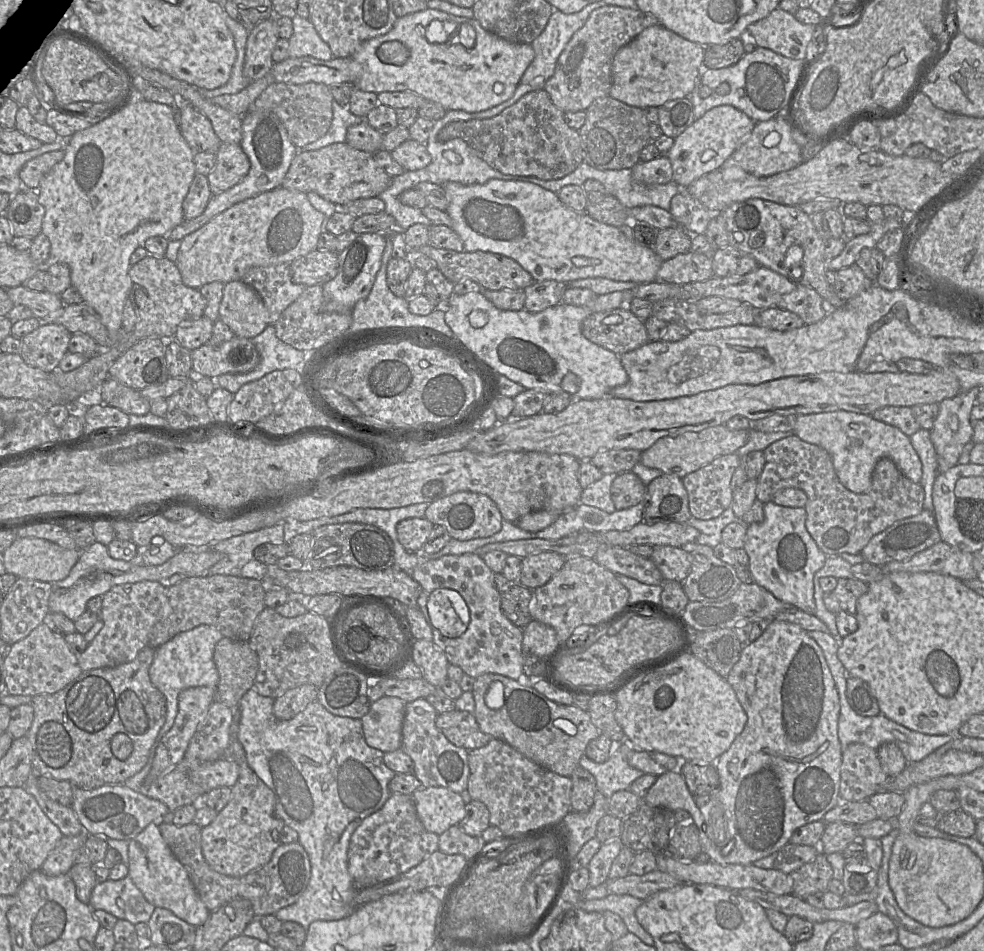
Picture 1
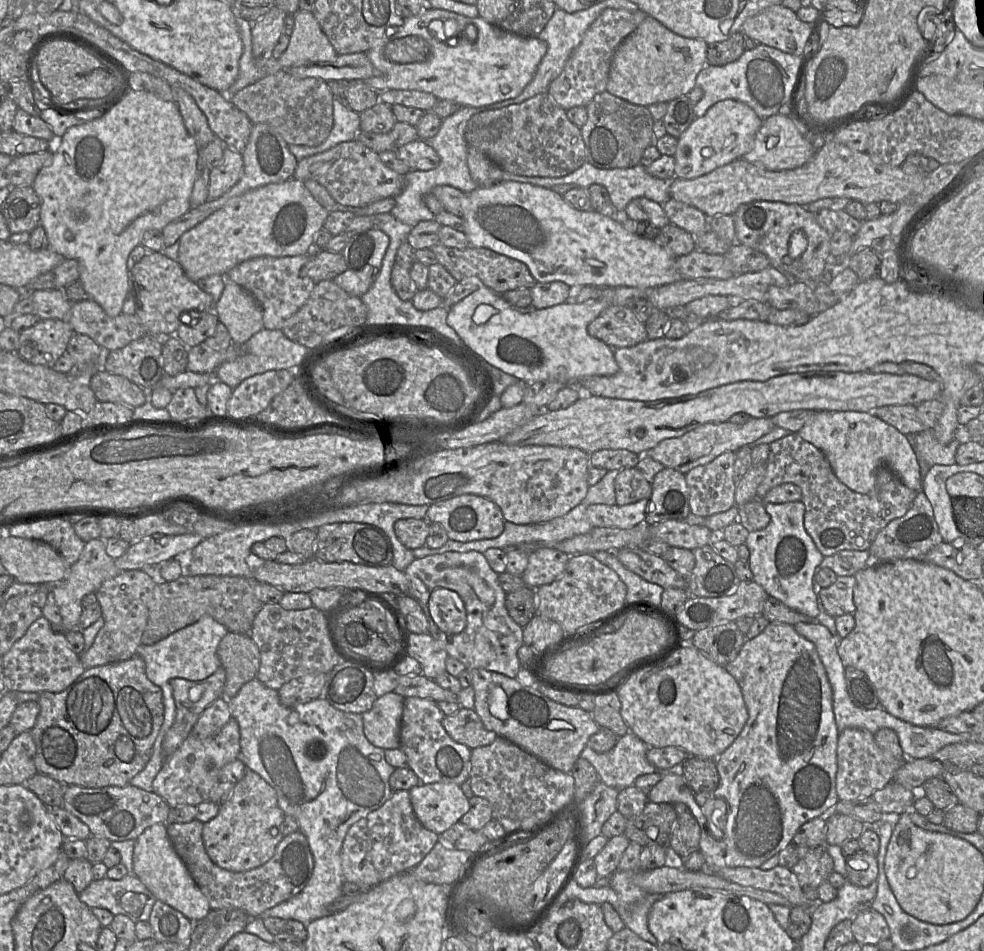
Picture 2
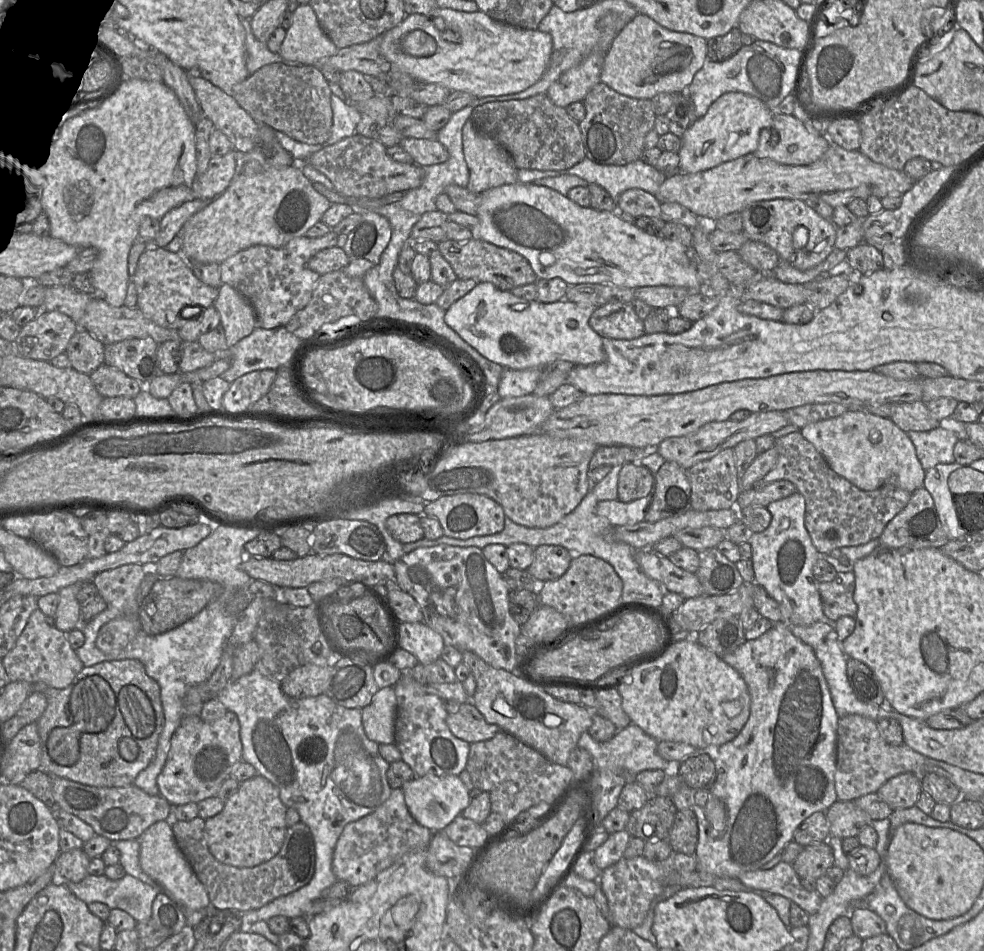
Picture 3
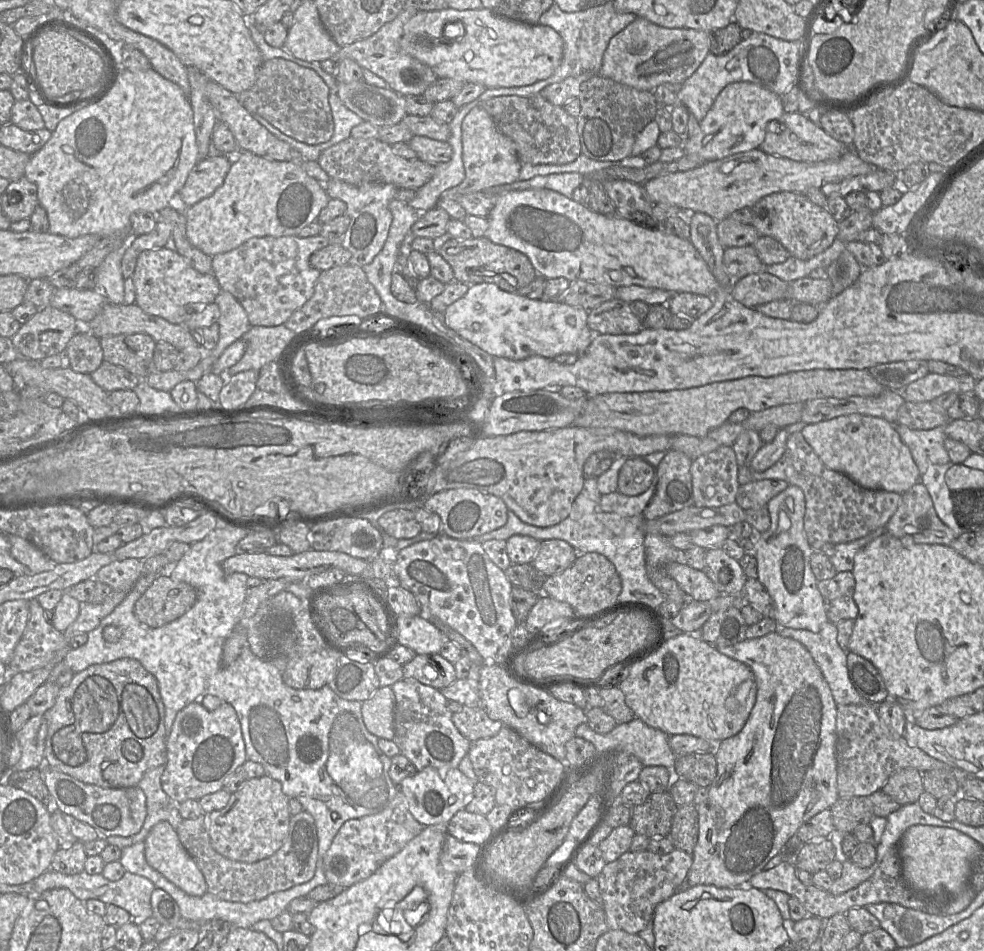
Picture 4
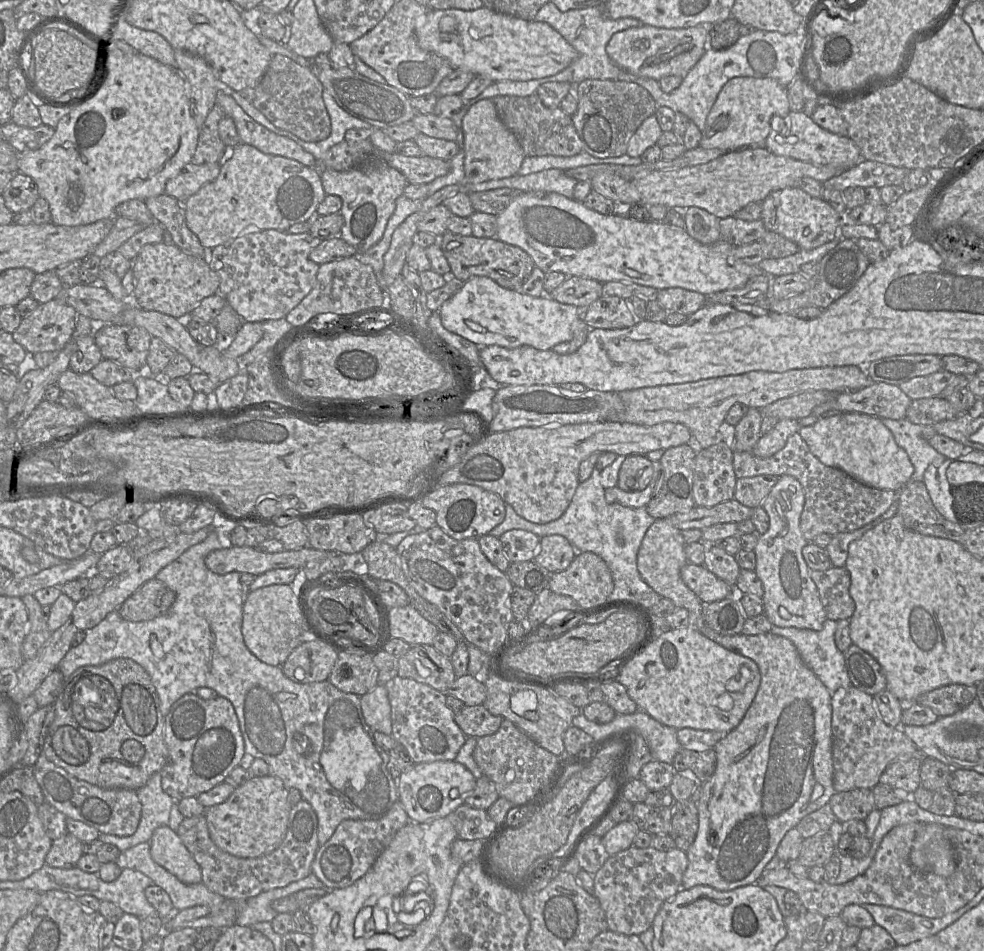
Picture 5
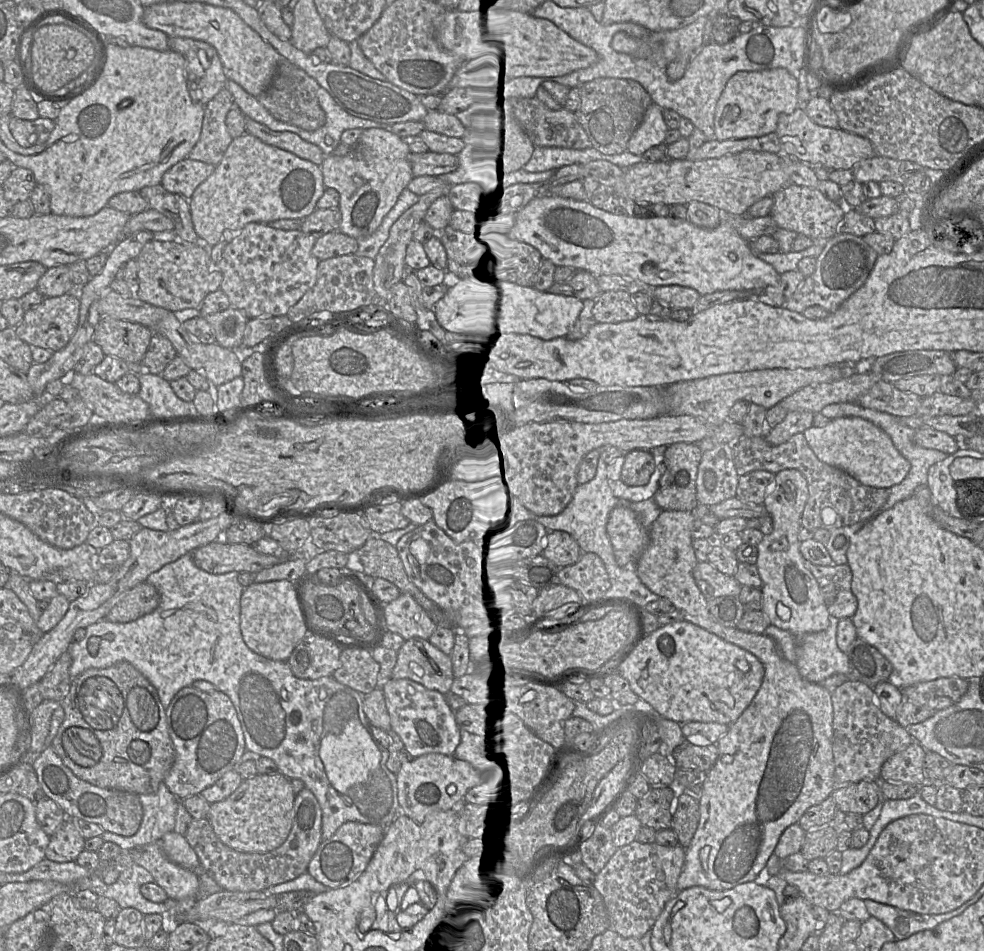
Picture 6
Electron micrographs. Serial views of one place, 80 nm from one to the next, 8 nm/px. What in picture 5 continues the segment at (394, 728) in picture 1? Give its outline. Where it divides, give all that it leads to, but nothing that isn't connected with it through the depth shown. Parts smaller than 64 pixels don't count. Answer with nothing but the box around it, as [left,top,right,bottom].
[360,684,391,735]

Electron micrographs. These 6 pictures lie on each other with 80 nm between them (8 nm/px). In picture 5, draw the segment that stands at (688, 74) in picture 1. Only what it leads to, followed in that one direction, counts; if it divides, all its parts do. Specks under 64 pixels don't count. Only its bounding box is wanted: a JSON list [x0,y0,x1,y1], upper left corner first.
[606,23,710,81]

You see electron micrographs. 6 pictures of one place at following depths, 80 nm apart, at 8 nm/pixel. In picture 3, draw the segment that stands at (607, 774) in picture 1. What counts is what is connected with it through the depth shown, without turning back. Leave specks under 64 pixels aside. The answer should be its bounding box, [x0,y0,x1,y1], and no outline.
[577,723,672,775]

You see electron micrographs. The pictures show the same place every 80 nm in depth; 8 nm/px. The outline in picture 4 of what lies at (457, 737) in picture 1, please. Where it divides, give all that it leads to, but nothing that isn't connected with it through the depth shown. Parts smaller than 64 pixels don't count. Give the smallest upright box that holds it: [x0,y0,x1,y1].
[452,706,503,742]

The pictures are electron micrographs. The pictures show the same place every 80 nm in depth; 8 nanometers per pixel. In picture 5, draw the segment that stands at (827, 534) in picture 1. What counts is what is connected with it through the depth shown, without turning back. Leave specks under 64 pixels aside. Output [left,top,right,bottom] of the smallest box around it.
[733,432,898,542]

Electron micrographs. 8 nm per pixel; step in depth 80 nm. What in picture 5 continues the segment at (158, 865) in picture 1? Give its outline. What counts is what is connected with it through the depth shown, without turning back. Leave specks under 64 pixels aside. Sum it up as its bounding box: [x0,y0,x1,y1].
[150,826,202,884]

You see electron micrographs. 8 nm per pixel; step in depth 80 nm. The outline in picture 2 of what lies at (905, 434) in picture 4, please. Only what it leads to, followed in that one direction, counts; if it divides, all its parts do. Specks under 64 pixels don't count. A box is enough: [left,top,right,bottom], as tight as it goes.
[906,429,960,467]

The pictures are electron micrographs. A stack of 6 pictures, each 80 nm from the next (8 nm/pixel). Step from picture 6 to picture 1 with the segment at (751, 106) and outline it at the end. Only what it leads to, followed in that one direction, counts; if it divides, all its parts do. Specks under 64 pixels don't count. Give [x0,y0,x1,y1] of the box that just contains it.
[666,105,755,189]

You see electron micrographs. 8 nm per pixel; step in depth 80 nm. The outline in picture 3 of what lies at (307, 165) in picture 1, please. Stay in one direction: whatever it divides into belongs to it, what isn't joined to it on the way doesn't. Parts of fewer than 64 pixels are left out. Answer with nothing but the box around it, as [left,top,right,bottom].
[305,134,423,199]

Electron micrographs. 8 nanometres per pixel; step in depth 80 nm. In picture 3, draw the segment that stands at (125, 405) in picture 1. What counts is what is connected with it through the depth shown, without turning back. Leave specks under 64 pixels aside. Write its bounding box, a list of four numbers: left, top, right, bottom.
[89,363,142,399]

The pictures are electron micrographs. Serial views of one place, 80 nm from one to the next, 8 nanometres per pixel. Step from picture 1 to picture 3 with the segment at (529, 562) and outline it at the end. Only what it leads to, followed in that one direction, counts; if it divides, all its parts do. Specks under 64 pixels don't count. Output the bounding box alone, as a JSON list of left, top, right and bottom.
[527,545,574,582]

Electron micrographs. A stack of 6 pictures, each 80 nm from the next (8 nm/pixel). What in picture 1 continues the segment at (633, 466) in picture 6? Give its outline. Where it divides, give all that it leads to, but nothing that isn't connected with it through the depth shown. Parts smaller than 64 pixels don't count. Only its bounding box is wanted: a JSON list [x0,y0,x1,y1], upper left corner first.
[611,471,647,510]

